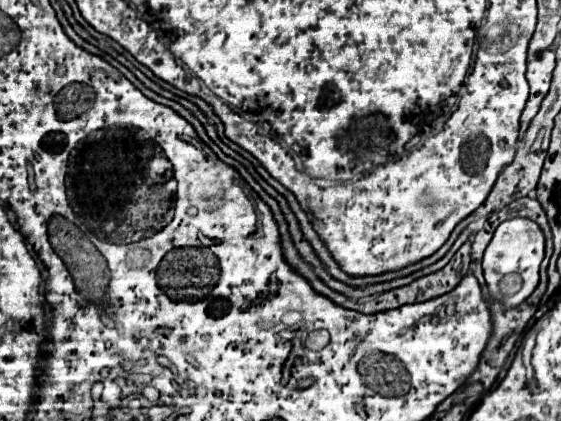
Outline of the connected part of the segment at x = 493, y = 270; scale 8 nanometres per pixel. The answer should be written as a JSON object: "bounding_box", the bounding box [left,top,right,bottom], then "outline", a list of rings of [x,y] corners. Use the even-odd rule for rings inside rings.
{"bounding_box":[482,217,544,307],"outline":[[[514,217],[514,219],[508,219],[508,221],[500,223],[492,241],[488,243],[488,247],[484,251],[484,259],[482,259],[484,277],[486,277],[486,283],[488,283],[488,289],[490,289],[492,297],[502,301],[508,307],[516,307],[524,299],[528,299],[528,295],[536,289],[536,283],[540,279],[538,271],[540,271],[542,259],[544,259],[544,233],[542,233],[538,223],[534,223],[530,219],[524,219],[524,217]],[[508,273],[520,273],[522,279],[524,279],[524,285],[516,295],[504,297],[498,289],[498,283]]]}

